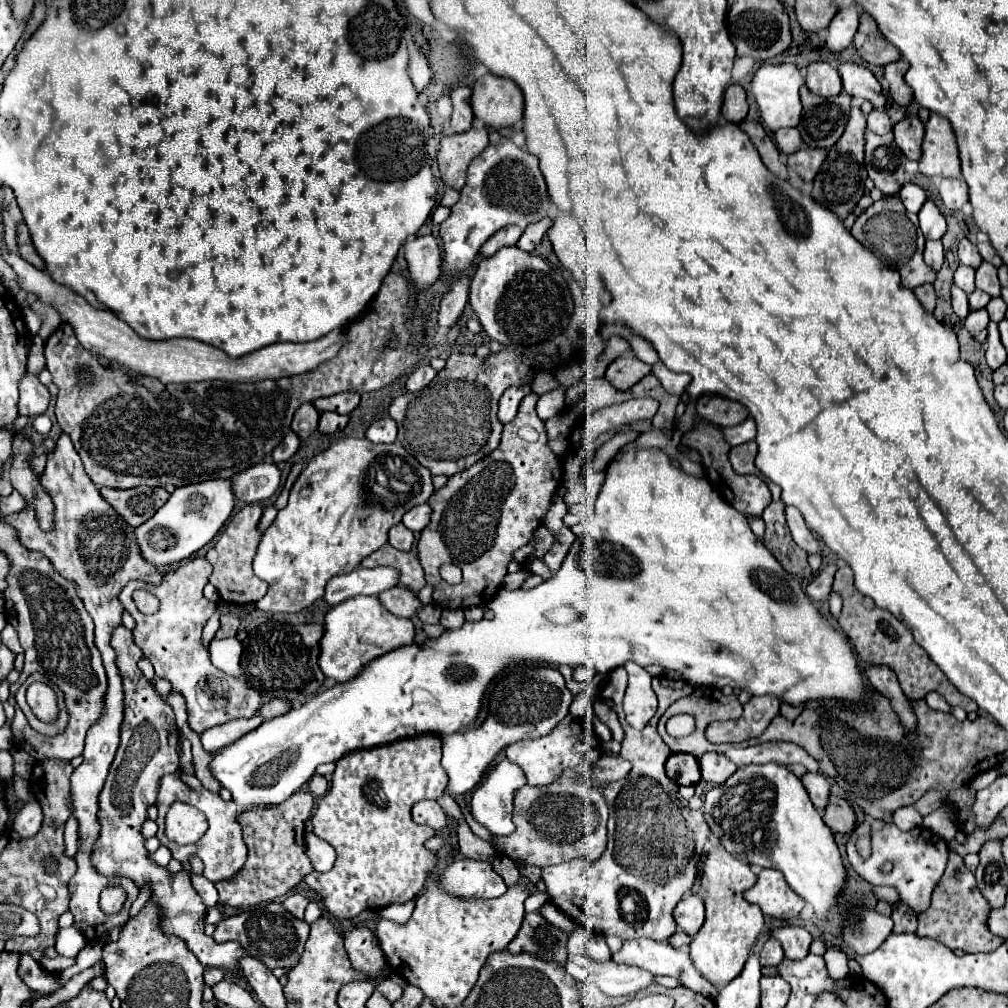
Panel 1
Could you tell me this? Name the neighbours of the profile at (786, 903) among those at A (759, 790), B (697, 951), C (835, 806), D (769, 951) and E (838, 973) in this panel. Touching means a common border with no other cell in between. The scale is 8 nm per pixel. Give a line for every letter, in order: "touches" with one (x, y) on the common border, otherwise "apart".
A: touches (786, 882)
B: touches (753, 902)
C: apart
D: apart
E: apart

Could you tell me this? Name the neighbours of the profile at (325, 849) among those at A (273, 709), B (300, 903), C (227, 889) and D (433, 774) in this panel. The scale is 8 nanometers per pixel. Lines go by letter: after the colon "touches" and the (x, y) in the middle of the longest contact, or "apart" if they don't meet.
A: apart
B: apart
C: touches (306, 853)
D: touches (332, 848)

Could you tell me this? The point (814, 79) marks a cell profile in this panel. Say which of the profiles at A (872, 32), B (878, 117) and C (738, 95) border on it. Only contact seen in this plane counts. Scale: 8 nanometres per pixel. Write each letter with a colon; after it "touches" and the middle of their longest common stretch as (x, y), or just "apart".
A: apart
B: apart
C: apart

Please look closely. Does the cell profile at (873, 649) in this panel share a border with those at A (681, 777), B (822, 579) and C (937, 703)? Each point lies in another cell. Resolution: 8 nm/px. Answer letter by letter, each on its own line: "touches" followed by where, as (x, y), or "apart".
A: apart
B: touches (833, 579)
C: touches (940, 694)

